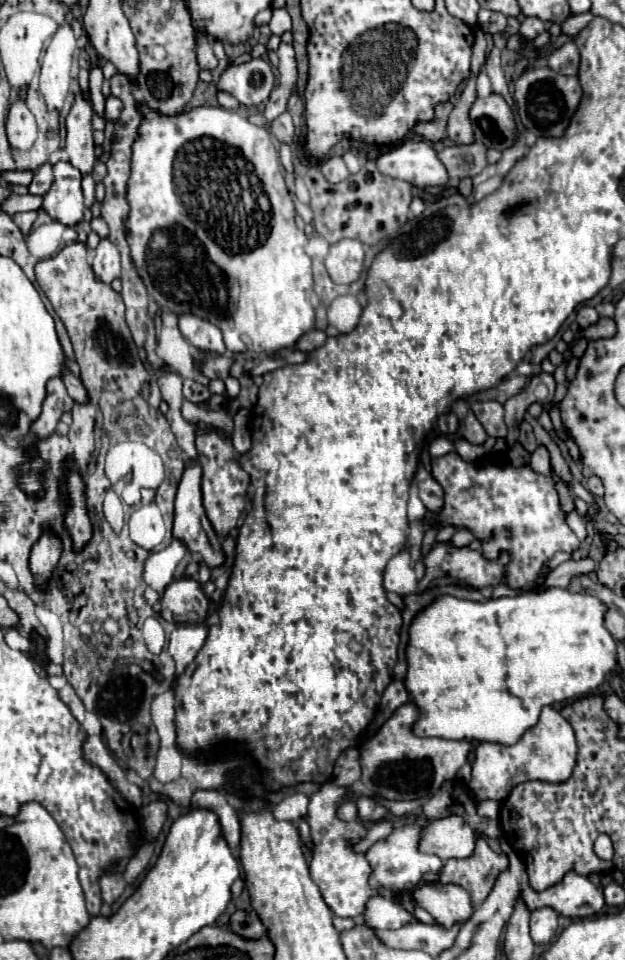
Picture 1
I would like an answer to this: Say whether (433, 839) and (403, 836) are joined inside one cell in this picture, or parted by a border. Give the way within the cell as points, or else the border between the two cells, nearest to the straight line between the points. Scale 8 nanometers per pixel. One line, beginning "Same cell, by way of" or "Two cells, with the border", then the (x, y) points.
Two cells, with the border (426, 827), (426, 830), (423, 832), (423, 838), (420, 841), (420, 851), (439, 855), (440, 859), (443, 859), (445, 862)

